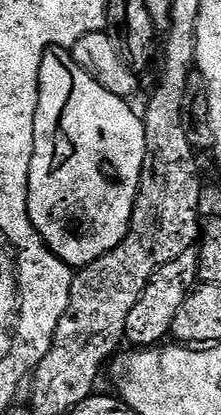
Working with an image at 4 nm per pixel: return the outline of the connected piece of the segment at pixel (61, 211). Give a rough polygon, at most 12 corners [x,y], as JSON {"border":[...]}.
{"border":[[67,48],[38,70],[28,213],[81,269],[128,233],[142,115]]}

